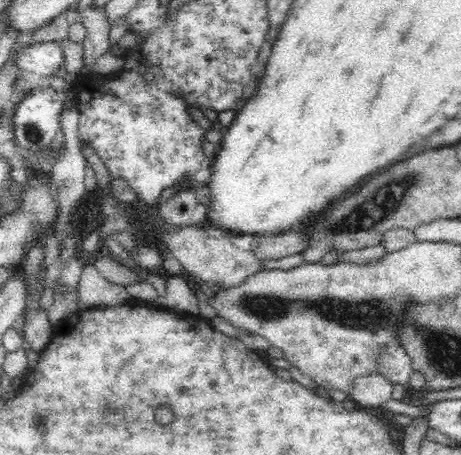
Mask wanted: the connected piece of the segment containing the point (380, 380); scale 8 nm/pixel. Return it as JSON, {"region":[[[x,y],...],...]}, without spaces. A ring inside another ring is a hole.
{"region":[[[360,375],[352,381],[348,402],[366,407],[378,407],[392,399],[393,383],[384,375]]]}

